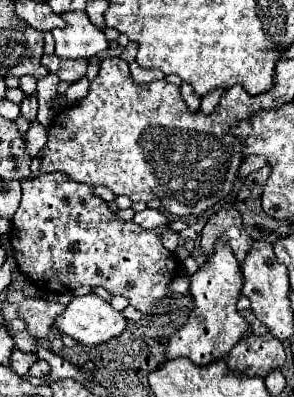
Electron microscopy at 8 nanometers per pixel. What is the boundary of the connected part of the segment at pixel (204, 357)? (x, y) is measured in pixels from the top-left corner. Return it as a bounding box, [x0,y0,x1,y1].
[165,242,249,366]

